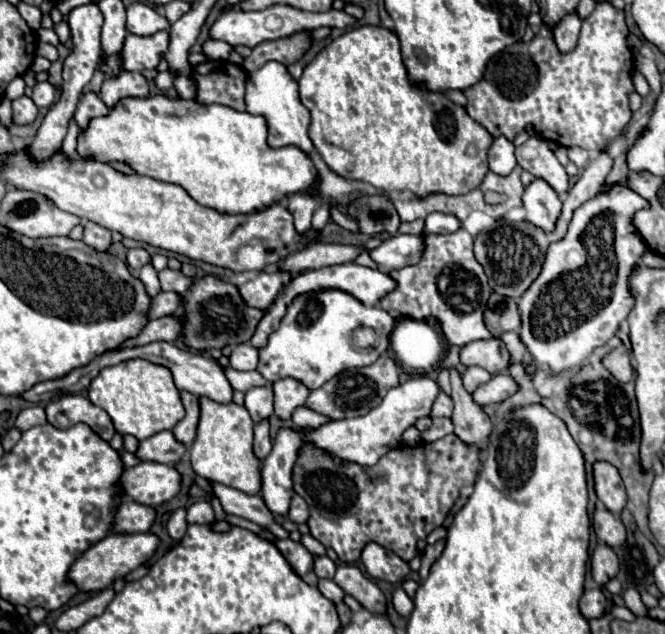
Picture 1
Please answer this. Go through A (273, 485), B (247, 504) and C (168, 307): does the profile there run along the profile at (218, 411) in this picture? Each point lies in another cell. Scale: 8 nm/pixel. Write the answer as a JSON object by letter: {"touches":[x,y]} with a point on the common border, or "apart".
{"A":{"touches":[261,477]},"B":{"touches":[235,489]},"C":"apart"}

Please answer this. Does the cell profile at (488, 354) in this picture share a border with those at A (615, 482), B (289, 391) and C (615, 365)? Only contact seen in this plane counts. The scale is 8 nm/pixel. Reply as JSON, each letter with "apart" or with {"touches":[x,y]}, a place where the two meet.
{"A":"apart","B":"apart","C":"apart"}

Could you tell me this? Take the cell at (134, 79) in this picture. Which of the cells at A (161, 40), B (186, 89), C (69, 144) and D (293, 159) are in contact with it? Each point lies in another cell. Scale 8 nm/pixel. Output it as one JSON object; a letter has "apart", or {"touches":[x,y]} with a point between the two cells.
{"A":{"touches":[132,71]},"B":"apart","C":"apart","D":{"touches":[129,97]}}

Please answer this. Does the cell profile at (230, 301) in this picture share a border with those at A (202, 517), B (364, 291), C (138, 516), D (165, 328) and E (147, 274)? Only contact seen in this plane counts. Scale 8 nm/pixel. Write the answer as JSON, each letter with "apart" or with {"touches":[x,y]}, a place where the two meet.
{"A":"apart","B":{"touches":[256,326]},"C":"apart","D":{"touches":[183,325]},"E":{"touches":[158,280]}}

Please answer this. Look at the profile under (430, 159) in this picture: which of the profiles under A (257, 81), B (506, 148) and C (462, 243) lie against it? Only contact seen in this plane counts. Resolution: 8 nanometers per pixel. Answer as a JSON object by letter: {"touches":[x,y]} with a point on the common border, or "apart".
{"A":{"touches":[309,115]},"B":{"touches":[486,154]},"C":"apart"}

